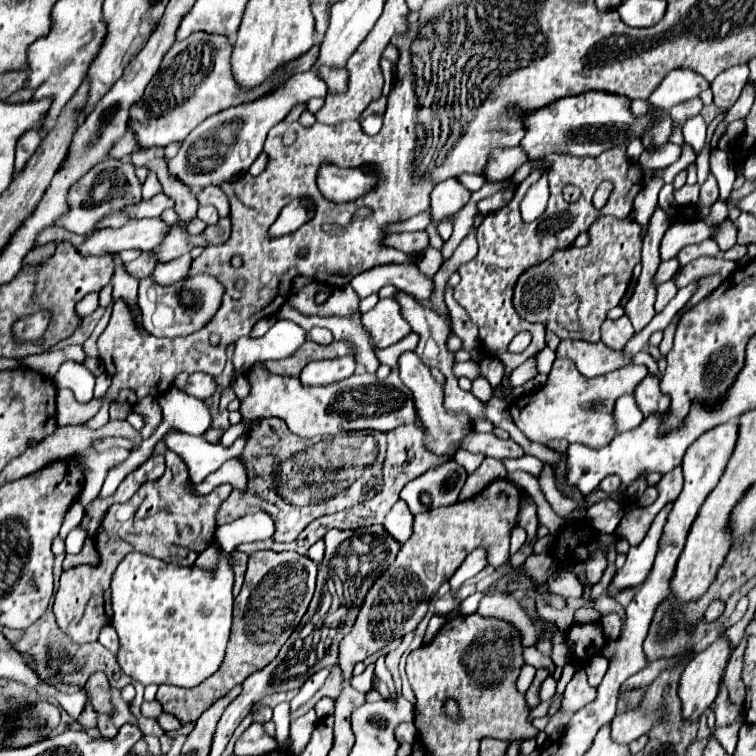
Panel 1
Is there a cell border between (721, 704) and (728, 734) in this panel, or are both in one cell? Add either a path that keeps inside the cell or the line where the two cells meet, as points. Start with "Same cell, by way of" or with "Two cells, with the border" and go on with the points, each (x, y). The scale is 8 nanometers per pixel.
Two cells, with the border (717, 726), (721, 727), (724, 725), (729, 725), (730, 723), (736, 721), (743, 722)

